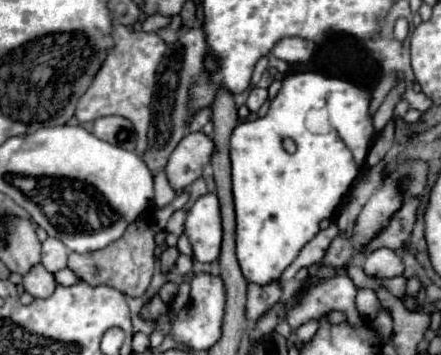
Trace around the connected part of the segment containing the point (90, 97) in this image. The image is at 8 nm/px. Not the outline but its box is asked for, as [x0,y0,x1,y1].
[75,22,167,154]

